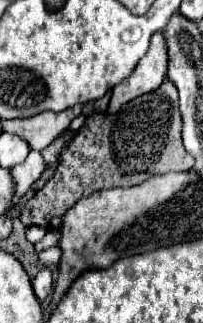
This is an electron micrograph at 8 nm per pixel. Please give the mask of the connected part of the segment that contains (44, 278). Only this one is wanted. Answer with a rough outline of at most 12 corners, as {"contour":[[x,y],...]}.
{"contour":[[42,268],[32,280],[34,294],[44,302],[52,294],[52,272]]}

